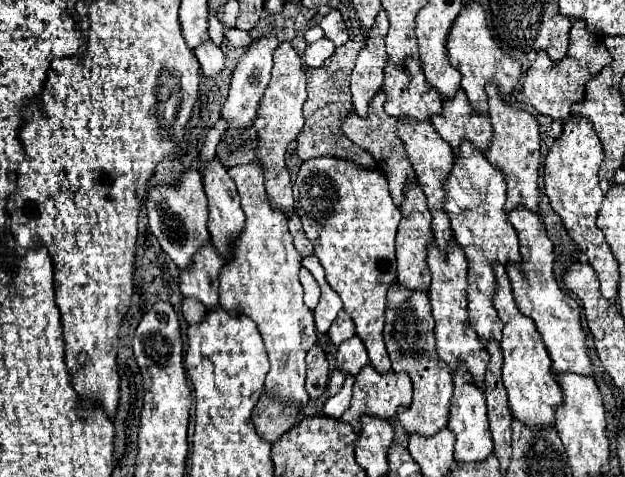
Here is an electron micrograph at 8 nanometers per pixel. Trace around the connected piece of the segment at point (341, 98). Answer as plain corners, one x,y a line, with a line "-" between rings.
348,40
346,44
338,46
336,52
320,68
306,68
306,76
308,76
308,100
304,102
306,124
304,124
302,132
296,138
296,142
298,142
296,154
298,154
298,158
302,162
310,160
310,158
318,158
318,156
330,154
330,156
336,156
336,158
350,158
352,162
356,162
356,164
360,164
364,168
374,168
376,166
374,158
366,150
362,150
356,144
352,144
344,136
344,132
340,128
342,120
352,110
350,74
352,74
356,56
362,50
362,46
364,46
362,40

